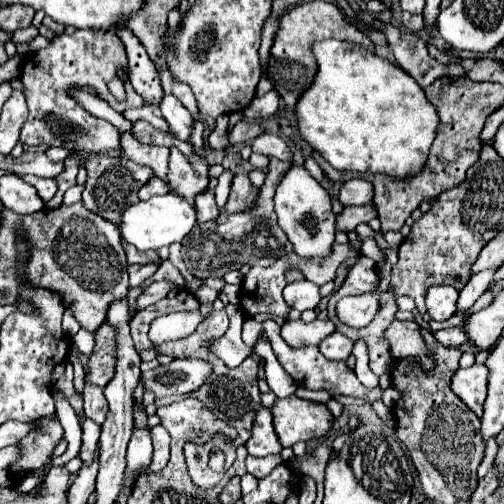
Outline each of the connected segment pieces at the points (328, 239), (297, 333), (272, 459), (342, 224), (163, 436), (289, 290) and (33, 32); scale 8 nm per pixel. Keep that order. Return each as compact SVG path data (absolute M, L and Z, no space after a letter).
M293 166L281 180L275 194L275 212L279 226L293 244L293 252L305 260L327 258L335 242L335 214L331 210L329 194L313 180L303 166Z
M287 320L281 326L281 338L291 346L291 348L301 348L301 346L317 346L319 340L329 336L335 330L335 324L331 320L315 320L311 324L303 320Z
M267 456L267 458L247 458L247 470L251 470L251 474L255 478L265 478L275 466L279 466L283 460L281 456Z
M371 202L363 204L363 206L347 206L343 210L343 214L337 216L337 230L353 232L357 228L357 224L369 222L373 218L375 218L375 206Z
M161 424L151 428L151 438L153 438L153 458L147 472L159 472L159 468L163 468L163 464L167 464L169 460L171 438L169 438L169 432Z
M307 280L289 282L283 288L283 298L291 308L295 308L299 312L313 310L319 304L319 286L315 286L313 282L307 282Z
M31 25L28 28L18 29L15 32L13 32L12 42L15 44L22 43L22 42L29 43L38 34L39 34L38 28Z

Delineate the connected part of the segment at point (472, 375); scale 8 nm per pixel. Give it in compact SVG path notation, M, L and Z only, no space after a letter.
M473 364L471 368L457 370L451 390L459 396L477 416L483 414L483 400L487 398L487 366Z

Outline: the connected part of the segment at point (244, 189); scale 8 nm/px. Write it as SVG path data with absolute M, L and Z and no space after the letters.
M235 174L231 180L231 192L225 204L225 212L241 212L243 208L251 208L251 204L255 202L255 192L257 188L249 182L247 174Z

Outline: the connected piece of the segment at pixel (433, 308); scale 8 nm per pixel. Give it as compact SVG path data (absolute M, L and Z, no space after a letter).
M433 286L433 288L429 288L427 296L425 296L427 314L437 322L449 320L455 314L457 298L459 298L459 292L451 286Z

